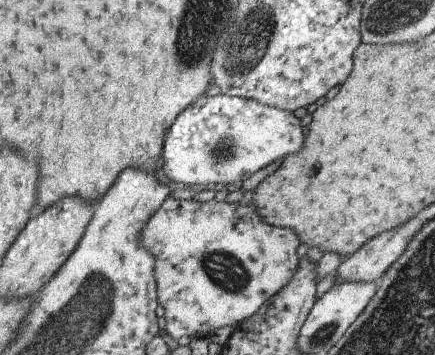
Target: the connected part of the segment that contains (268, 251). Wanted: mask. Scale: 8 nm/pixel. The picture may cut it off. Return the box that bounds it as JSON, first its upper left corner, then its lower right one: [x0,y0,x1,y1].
[138,193,300,339]

